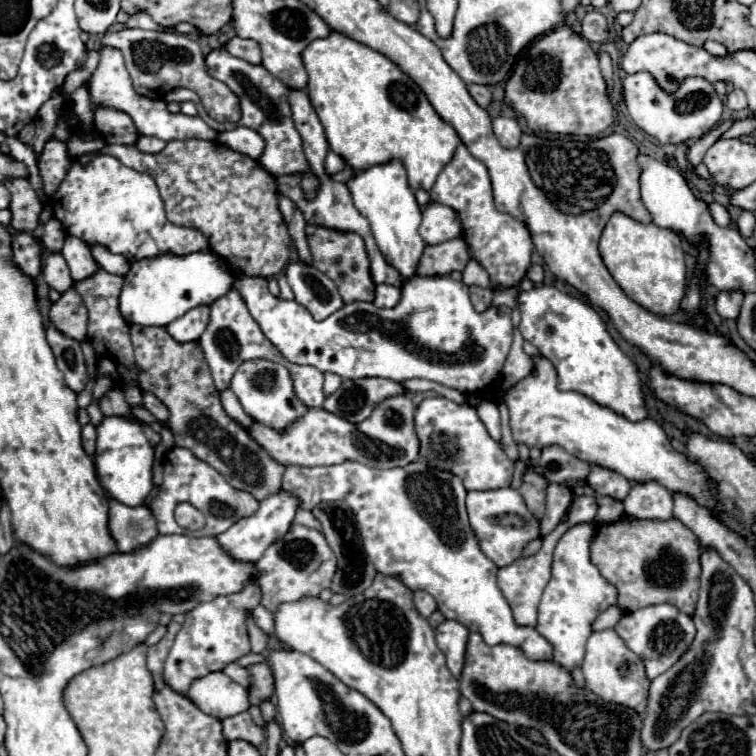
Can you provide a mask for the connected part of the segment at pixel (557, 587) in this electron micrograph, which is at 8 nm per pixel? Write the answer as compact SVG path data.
M577 524L569 528L555 546L551 580L545 586L539 604L537 630L553 646L553 662L565 670L581 666L585 656L585 644L591 636L593 620L617 602L617 590L609 584L589 560L589 546L595 534L593 524Z

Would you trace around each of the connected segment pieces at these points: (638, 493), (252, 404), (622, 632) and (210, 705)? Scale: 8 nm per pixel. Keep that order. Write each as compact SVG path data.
M657 482L633 484L623 500L623 508L633 518L669 520L673 518L673 496Z
M249 360L249 362L243 362L239 366L239 370L235 372L229 388L239 398L243 410L253 420L257 420L259 424L265 424L269 428L289 428L289 424L293 424L293 420L299 420L309 410L295 396L293 380L289 376L289 370L285 366L269 362L269 360Z
M657 604L623 614L613 630L617 632L617 636L621 636L625 646L643 660L649 680L669 670L687 652L689 644L695 638L695 624L691 616L677 610L673 604Z
M209 672L193 680L187 698L201 708L205 714L211 714L219 720L235 716L249 710L249 690L233 682L225 672Z

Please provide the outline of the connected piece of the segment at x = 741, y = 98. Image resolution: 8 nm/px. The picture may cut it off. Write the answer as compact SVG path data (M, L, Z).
M731 90L727 94L727 106L729 110L743 110L747 106L747 96L743 90Z

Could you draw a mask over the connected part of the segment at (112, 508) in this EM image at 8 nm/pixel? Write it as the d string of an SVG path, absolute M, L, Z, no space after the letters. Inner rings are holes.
M113 498L109 500L109 532L119 552L131 552L159 534L157 522L147 506L129 508Z

